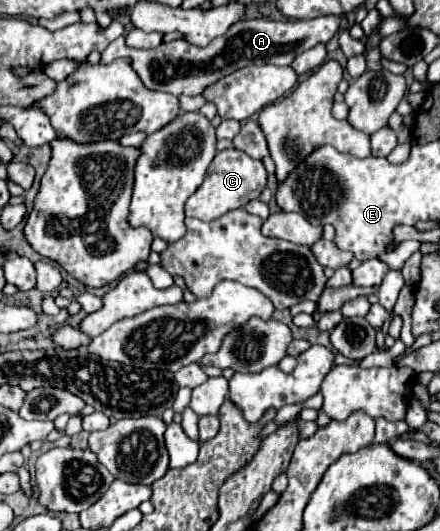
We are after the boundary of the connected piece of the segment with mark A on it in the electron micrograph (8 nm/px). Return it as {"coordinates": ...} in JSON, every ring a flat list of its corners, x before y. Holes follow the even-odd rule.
{"coordinates":[[319,16,313,20,287,20,287,22,273,22,273,20,241,20,233,24,223,36,215,38,209,46,199,48,187,44,185,40,173,40,167,44,157,46,155,50,135,50,127,48,123,36,113,40,101,52,101,64,111,64,117,58,131,58,131,68,137,72,141,82,149,90,169,92,173,96,197,96,203,92,205,86,217,82,219,78,235,72,237,68,251,66,251,64,277,64,289,66,297,54,311,50,317,44,327,44,341,28,339,16],[155,60,155,70,153,70]]}

